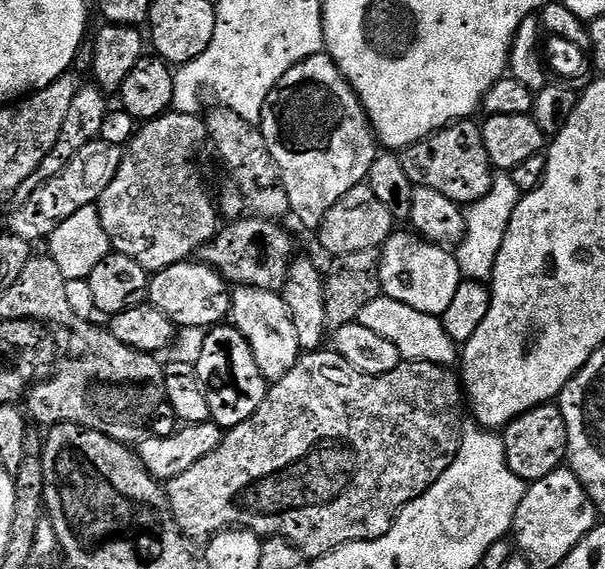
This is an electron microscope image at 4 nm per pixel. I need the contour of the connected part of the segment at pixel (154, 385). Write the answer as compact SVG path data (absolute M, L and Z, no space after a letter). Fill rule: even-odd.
M86 319L75 323L74 338L70 341L71 361L64 362L59 373L51 372L25 394L25 412L38 427L76 423L100 431L113 441L137 442L166 405L163 362L158 362L161 360L157 356L120 343L109 328L97 329L89 323Z

